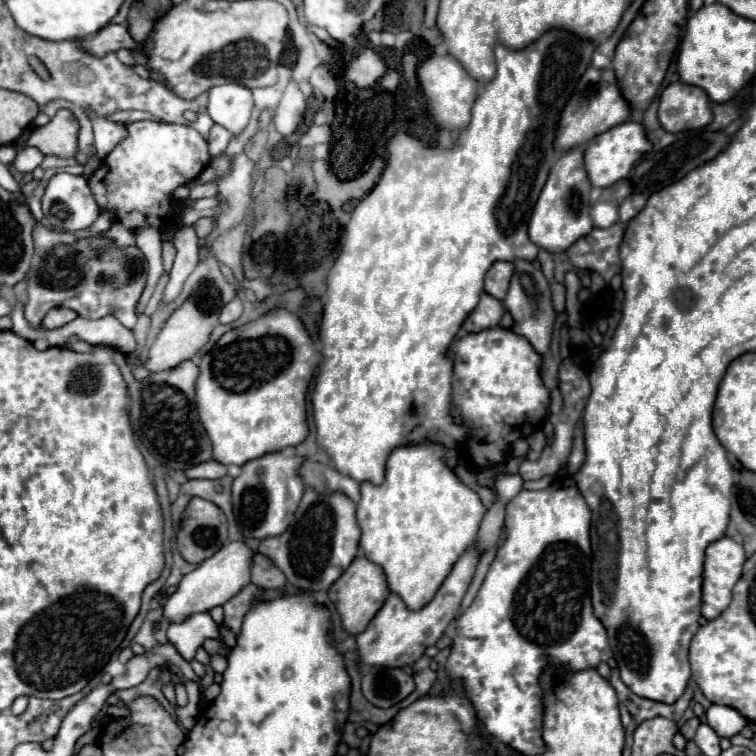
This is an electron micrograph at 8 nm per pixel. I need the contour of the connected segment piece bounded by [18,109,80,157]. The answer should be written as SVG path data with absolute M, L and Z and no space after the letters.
M60 109L52 121L44 127L38 127L24 145L20 145L18 149L24 149L24 147L36 147L42 151L42 155L54 155L54 157L74 157L78 153L78 129L80 129L80 123L76 119L74 123L74 115L72 111L68 109Z

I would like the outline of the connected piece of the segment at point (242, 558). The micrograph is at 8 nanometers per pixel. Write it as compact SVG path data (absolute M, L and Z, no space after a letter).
M242 541L226 543L218 553L214 553L210 559L202 561L194 571L182 577L176 593L170 595L164 605L164 617L170 623L182 623L192 613L210 611L216 605L224 605L246 583L250 583L250 567L252 567L252 551L246 547L246 543Z

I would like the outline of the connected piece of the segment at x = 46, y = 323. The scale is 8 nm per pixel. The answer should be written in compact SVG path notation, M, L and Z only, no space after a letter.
M56 307L56 309L50 309L50 311L46 313L46 317L42 319L42 327L44 327L44 329L58 329L58 327L70 323L70 321L76 319L76 317L78 317L76 311L70 311L70 309L66 309L66 307Z

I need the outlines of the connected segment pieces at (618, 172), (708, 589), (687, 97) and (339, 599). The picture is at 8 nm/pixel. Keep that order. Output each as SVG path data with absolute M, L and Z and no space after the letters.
M636 121L620 123L618 127L612 127L610 131L596 135L590 139L590 143L584 145L584 169L588 175L588 181L592 187L610 187L624 179L632 167L652 149L652 143L648 141L644 127Z
M722 537L706 547L702 571L702 615L718 617L732 599L732 587L742 575L744 549L730 537Z
M670 83L660 95L658 121L670 133L706 127L712 121L710 99L700 87Z
M358 555L354 559L354 563L340 575L340 579L328 589L328 595L330 595L330 601L334 603L334 607L340 615L342 627L350 635L358 635L368 627L370 619L378 613L378 609L382 607L382 603L386 601L390 591L388 591L386 577L384 577L382 569L374 563L370 563L364 555Z

